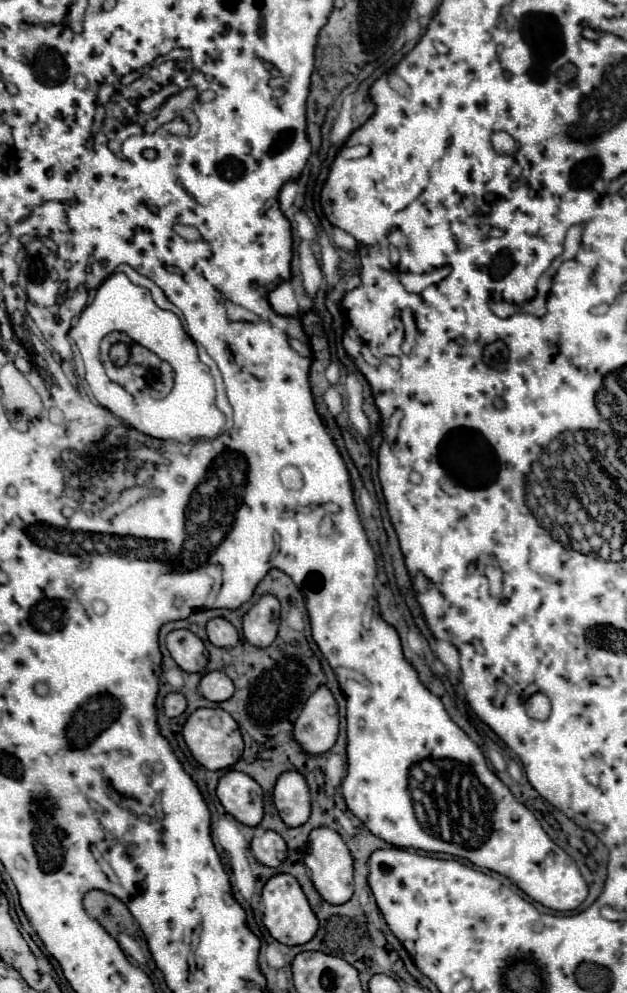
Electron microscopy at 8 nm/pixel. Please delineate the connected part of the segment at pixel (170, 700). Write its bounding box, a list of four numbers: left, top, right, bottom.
[164,692,186,718]

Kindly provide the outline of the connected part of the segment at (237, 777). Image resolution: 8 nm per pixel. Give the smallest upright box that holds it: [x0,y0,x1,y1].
[216,770,262,826]

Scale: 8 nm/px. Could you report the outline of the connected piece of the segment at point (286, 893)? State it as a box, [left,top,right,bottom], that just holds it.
[262,874,318,946]

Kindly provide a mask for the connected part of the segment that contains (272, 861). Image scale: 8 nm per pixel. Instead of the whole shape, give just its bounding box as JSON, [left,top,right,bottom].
[250,830,286,866]

